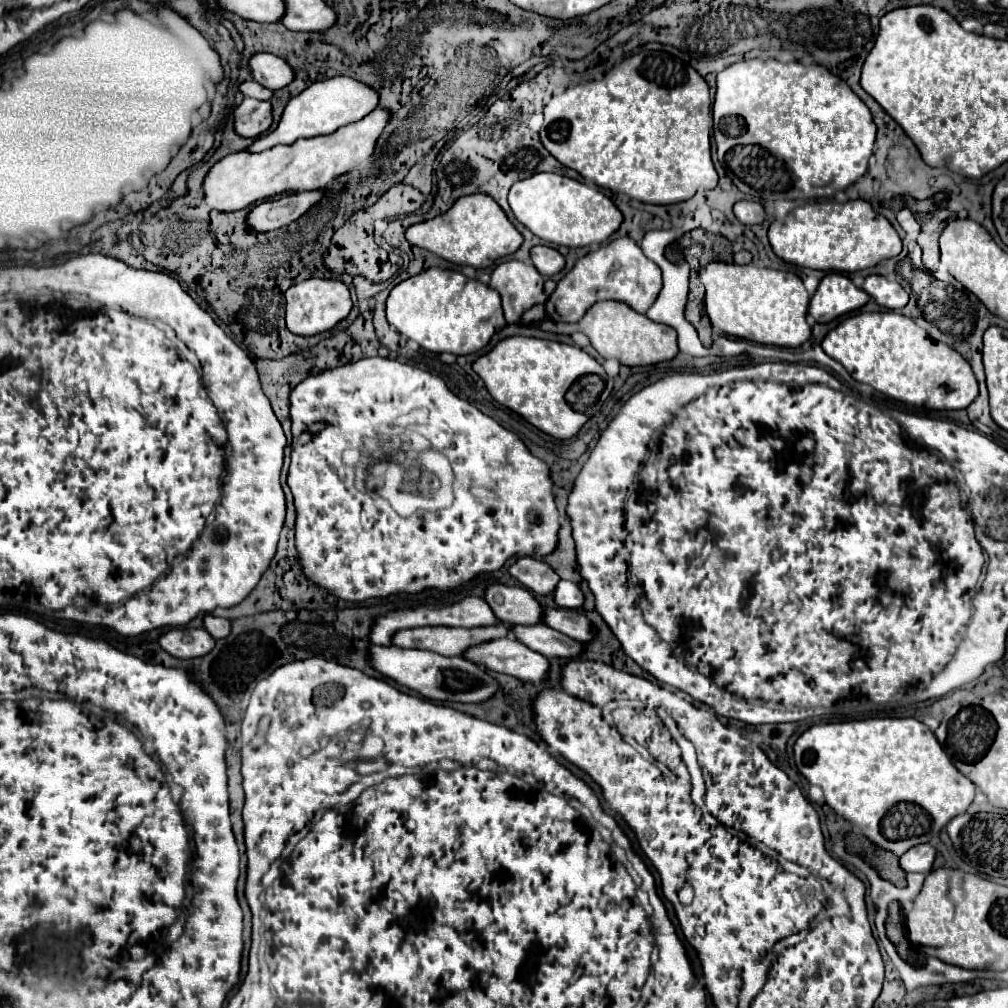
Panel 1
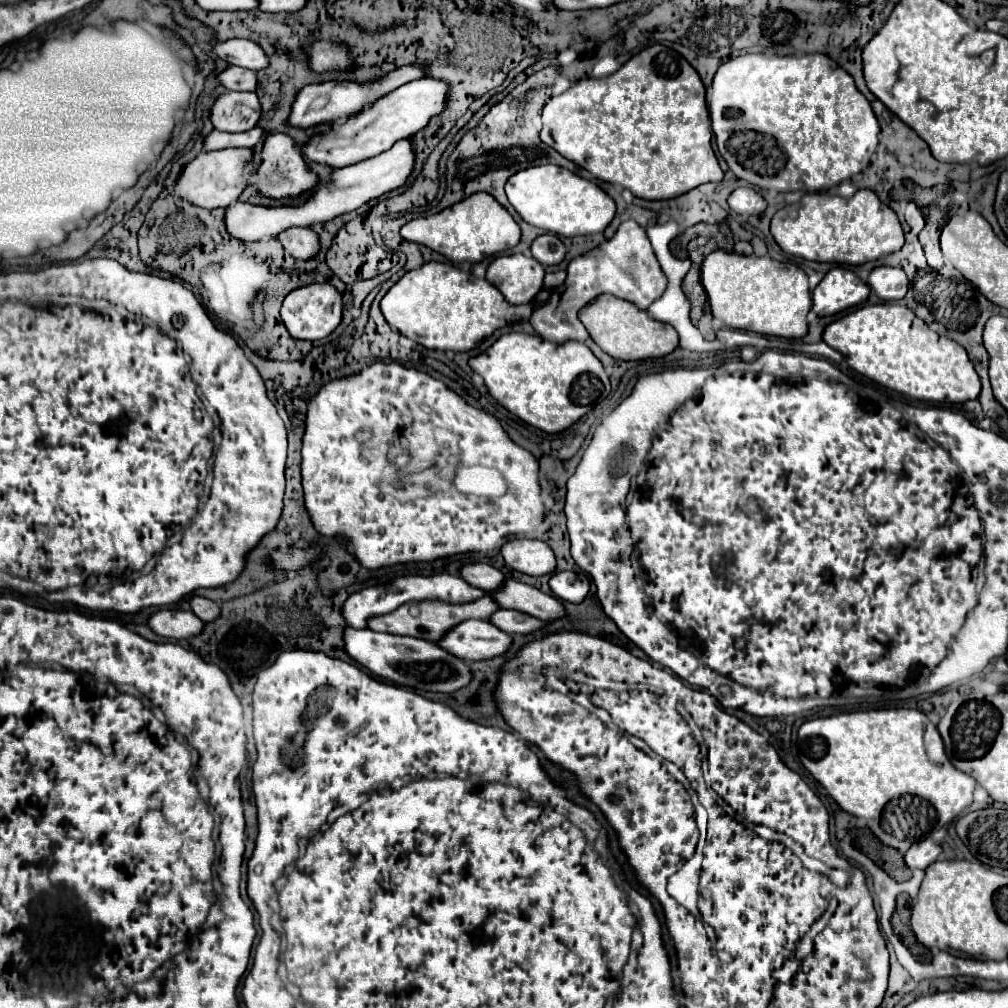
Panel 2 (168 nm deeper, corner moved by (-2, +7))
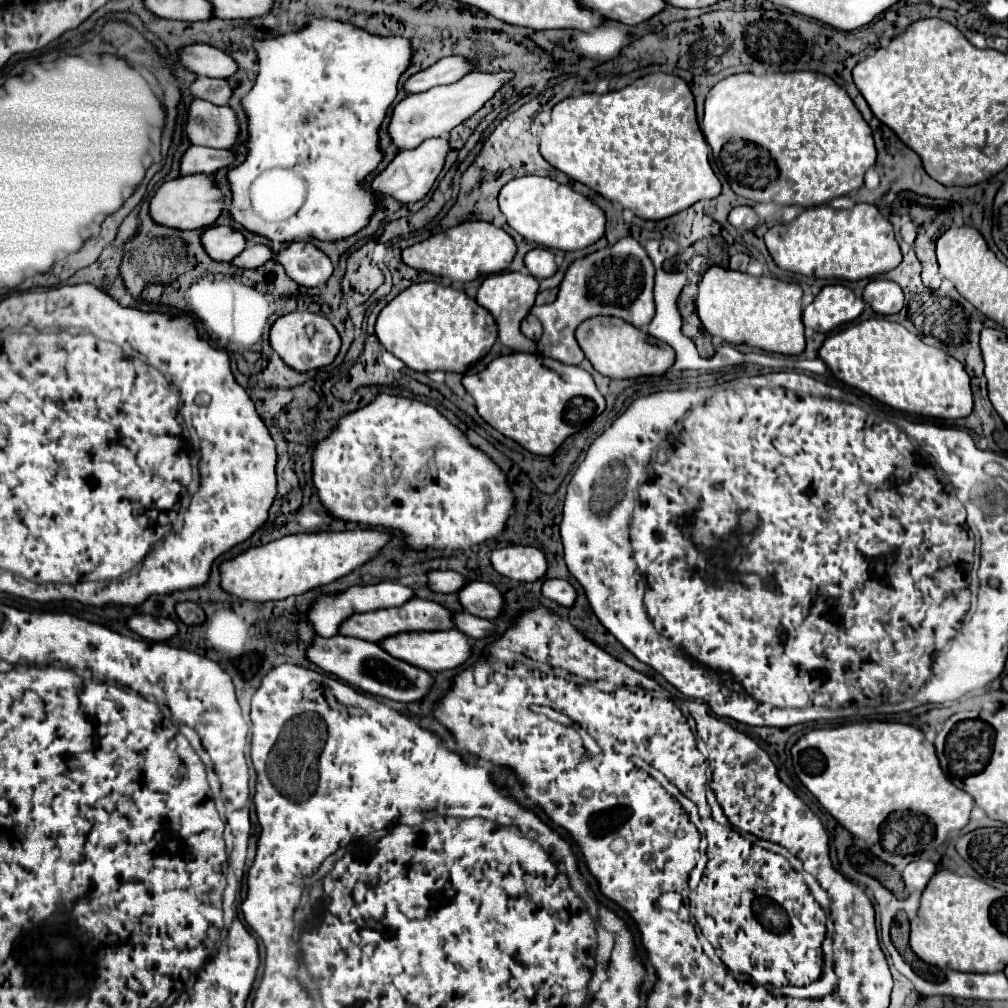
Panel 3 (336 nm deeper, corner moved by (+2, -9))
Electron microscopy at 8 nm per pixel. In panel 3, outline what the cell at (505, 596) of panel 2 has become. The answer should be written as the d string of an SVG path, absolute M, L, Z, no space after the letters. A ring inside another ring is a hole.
M471 580L469 584L465 584L465 588L461 588L461 592L457 592L457 596L459 596L463 610L479 618L493 620L503 610L501 592L493 584L487 584L487 582Z

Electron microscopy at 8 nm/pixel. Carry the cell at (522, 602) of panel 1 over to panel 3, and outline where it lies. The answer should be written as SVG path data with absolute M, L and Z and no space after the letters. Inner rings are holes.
M431 570L427 574L427 586L433 592L449 594L449 592L459 592L465 586L465 578L459 572L453 570Z

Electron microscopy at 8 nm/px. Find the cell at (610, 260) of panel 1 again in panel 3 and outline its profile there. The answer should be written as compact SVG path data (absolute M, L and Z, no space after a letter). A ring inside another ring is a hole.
M621 238L613 246L575 260L565 272L557 300L553 304L531 308L531 314L543 324L543 336L537 342L539 354L573 366L581 364L585 356L575 340L575 330L583 320L593 316L615 316L633 324L635 328L645 328L649 320L653 320L655 312L653 278L653 262L635 238Z

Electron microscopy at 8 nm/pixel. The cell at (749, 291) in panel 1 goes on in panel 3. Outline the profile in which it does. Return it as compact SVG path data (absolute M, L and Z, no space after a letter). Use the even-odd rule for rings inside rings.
M711 266L699 284L697 314L711 336L719 336L729 344L747 344L765 352L797 356L805 350L801 298L803 290L797 284Z

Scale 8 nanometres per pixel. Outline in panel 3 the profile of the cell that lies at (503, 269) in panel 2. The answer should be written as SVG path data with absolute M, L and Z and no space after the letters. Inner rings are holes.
M503 272L503 274L493 274L487 276L477 292L477 304L483 306L487 312L491 312L491 316L495 318L497 324L497 332L499 332L499 342L507 348L511 348L513 352L527 352L527 354L537 354L537 342L529 340L527 336L521 334L519 326L523 322L523 318L529 314L531 306L535 304L535 296L539 290L539 282L531 276L531 274L523 274L523 272Z

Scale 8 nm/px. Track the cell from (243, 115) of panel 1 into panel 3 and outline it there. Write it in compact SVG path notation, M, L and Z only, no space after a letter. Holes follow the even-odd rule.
M193 100L187 114L187 138L195 146L231 148L239 134L239 124L229 106L215 106Z

